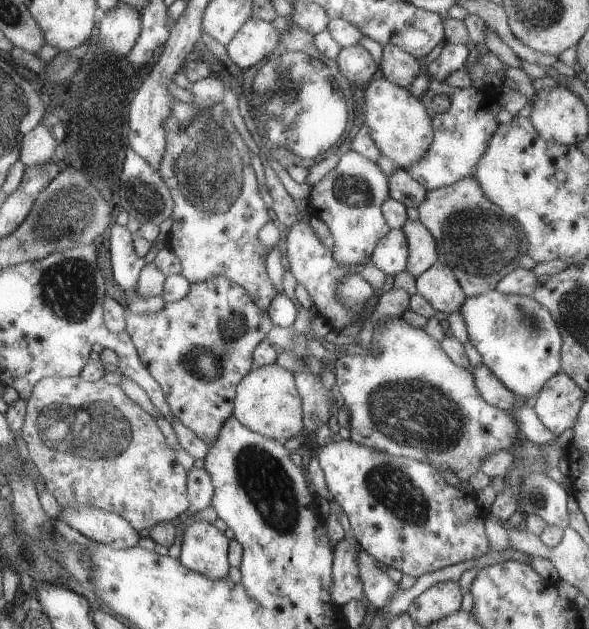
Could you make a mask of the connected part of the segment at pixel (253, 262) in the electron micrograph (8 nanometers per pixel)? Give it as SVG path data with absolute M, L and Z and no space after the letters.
M175 99L163 126L166 154L159 174L171 189L174 210L167 245L181 262L182 275L190 283L222 275L244 287L264 310L277 297L278 289L266 268L268 247L259 239L259 230L273 218L265 206L247 142L230 126L223 102L208 110Z

